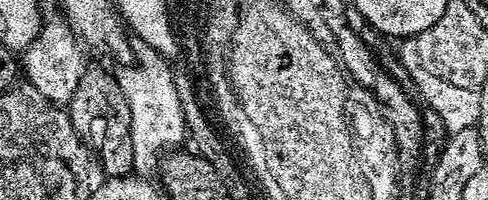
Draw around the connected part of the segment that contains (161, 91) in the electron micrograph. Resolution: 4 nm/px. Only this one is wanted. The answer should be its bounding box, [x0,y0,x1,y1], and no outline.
[117,39,187,179]

